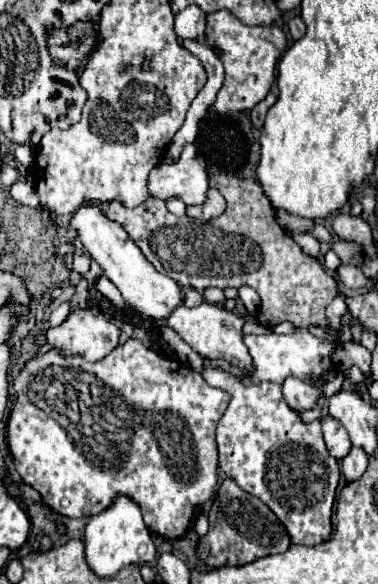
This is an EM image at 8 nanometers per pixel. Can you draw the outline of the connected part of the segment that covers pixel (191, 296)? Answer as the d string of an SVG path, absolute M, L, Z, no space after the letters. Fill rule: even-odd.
M187 289L185 293L183 293L183 303L187 305L187 307L197 307L197 305L201 305L203 303L203 295L197 291L197 289Z

